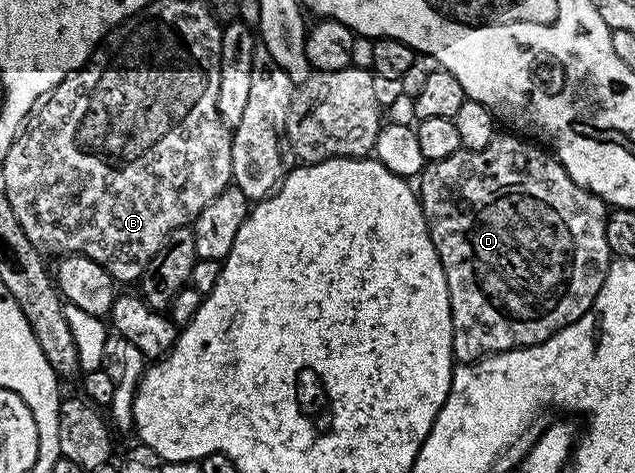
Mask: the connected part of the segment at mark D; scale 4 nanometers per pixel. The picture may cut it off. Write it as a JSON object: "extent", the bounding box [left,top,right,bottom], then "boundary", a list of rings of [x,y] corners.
{"extent":[417,134,613,364],"boundary":[[[496,134],[483,148],[463,148],[449,154],[449,158],[432,160],[417,177],[417,195],[423,205],[423,216],[427,220],[427,232],[437,250],[439,260],[447,275],[447,289],[451,299],[451,321],[453,322],[453,350],[459,364],[473,364],[484,356],[496,352],[508,352],[529,344],[545,342],[565,326],[575,324],[593,306],[597,294],[611,268],[613,253],[607,241],[608,205],[586,188],[577,186],[573,178],[561,166],[561,162],[550,151],[530,144],[530,139],[519,134],[502,136]]]}

